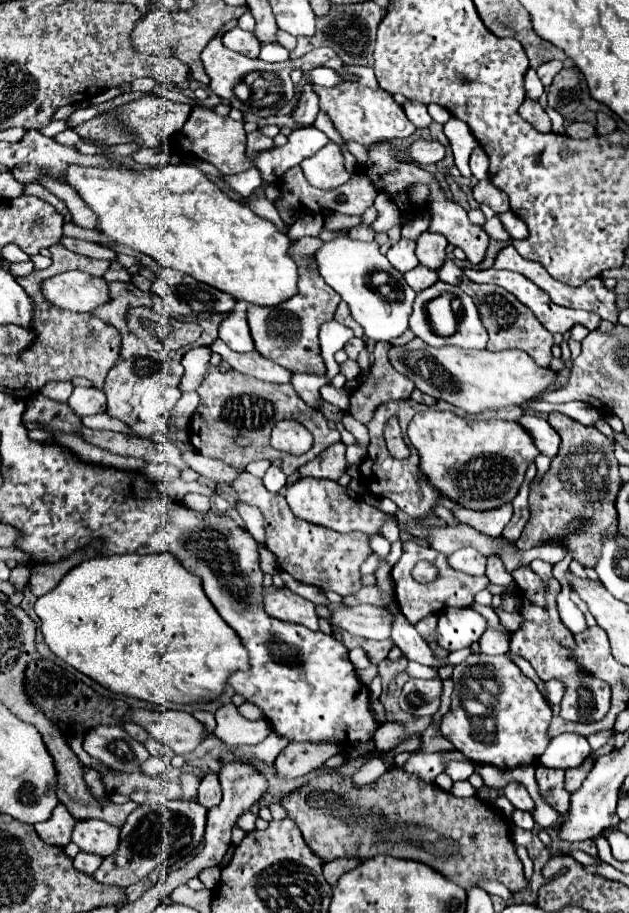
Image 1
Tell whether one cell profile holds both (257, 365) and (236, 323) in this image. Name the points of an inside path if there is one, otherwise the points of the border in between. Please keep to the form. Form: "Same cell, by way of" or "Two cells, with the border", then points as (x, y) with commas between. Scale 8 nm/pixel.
Two cells, with the border (218, 339), (221, 339), (223, 342), (225, 342), (225, 344), (235, 352), (247, 353), (256, 351)

